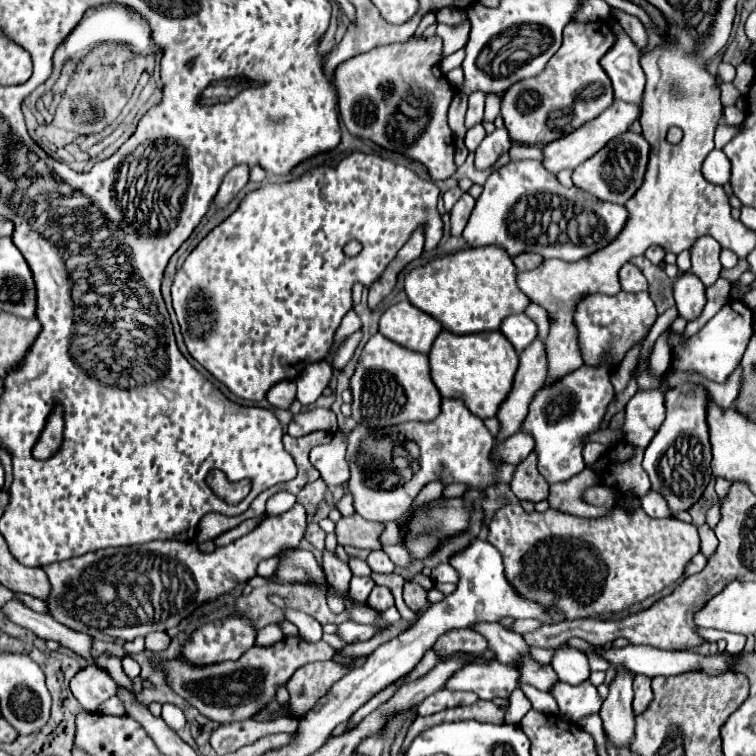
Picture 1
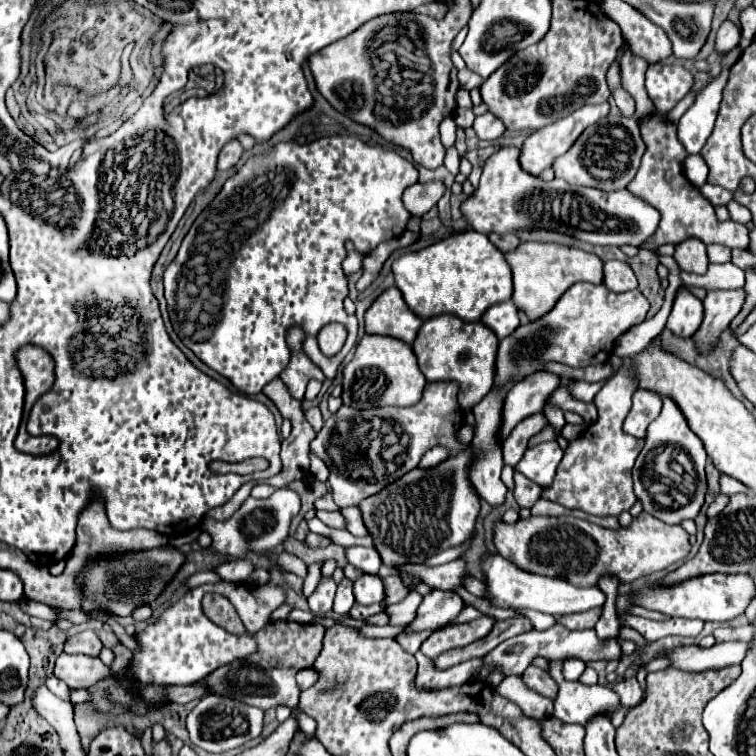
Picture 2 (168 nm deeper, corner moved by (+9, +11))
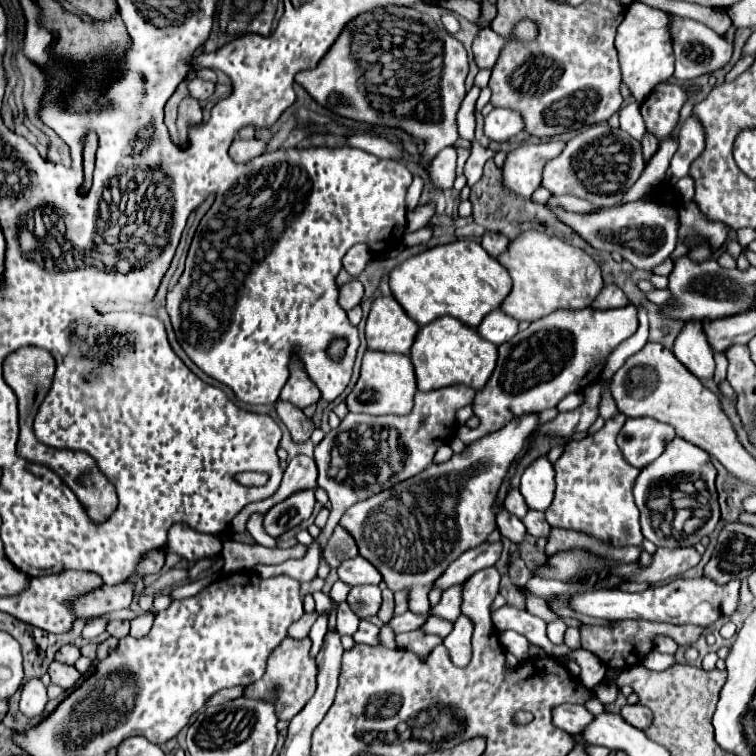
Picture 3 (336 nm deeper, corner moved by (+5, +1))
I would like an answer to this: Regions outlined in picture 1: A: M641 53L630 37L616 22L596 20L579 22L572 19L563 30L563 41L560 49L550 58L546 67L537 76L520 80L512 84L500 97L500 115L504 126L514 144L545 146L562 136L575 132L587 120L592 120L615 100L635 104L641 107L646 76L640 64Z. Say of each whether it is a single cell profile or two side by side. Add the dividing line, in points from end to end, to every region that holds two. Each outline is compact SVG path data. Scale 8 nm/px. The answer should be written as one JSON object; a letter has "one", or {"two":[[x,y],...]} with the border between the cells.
{"A":{"two":[[612,22],[615,42],[600,64],[610,80],[615,99]]}}

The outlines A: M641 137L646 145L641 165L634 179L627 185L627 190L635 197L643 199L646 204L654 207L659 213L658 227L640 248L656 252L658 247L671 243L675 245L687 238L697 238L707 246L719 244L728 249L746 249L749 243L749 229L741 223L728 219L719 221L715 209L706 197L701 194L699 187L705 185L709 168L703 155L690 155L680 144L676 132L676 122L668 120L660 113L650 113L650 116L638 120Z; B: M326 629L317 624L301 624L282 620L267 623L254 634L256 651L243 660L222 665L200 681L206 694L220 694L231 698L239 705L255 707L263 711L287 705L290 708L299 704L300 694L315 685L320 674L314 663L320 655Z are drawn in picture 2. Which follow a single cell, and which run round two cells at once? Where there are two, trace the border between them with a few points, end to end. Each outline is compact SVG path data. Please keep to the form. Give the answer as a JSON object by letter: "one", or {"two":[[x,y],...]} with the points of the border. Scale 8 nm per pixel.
{"A":{"two":[[688,154],[683,161],[683,172],[698,187]]},"B":{"two":[[313,666],[303,667],[294,676],[296,685],[301,691]]}}

